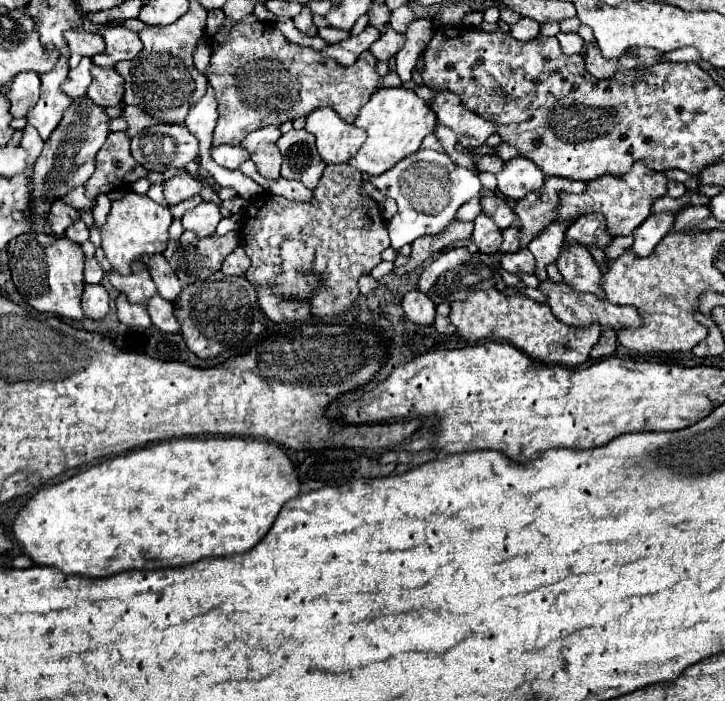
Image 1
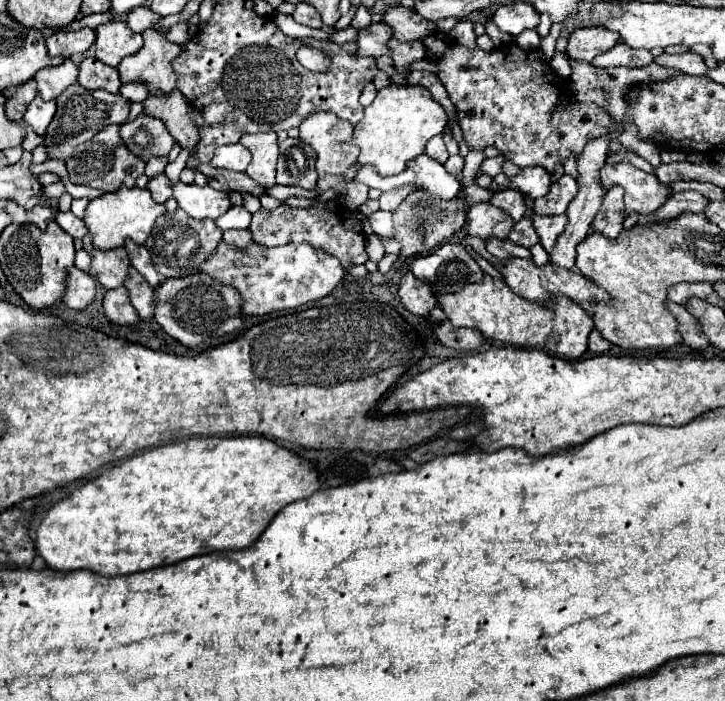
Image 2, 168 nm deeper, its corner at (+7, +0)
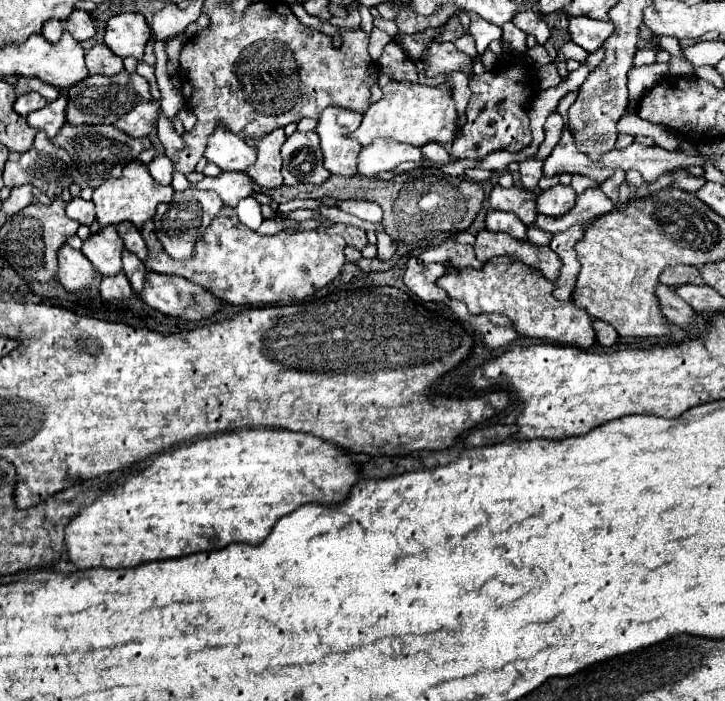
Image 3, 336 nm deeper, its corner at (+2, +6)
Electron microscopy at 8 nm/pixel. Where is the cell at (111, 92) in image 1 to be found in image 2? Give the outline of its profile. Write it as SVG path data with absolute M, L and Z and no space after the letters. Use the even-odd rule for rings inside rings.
M86 57L78 65L78 83L84 89L106 89L110 93L118 93L120 75L116 67L110 67L94 57Z

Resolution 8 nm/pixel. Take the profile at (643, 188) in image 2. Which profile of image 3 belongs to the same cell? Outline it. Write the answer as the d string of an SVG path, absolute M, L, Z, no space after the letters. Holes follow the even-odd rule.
M683 169L673 171L673 187L679 187L679 189L685 189L685 191L693 193L703 183L705 183L705 177L693 177L689 171L683 171Z

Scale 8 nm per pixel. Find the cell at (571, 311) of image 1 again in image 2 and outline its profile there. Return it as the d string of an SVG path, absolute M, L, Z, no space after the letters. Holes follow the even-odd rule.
M508 257L502 261L502 267L498 267L498 271L502 273L506 285L516 291L520 297L526 297L530 301L536 301L536 303L544 303L548 299L548 293L550 295L556 295L556 293L562 293L566 295L568 299L576 301L576 303L592 303L592 301L608 301L606 293L594 285L594 281L588 281L582 273L578 271L570 271L570 269L564 269L564 267L558 267L554 263L548 263L544 267L536 267L532 259L518 259L518 257Z

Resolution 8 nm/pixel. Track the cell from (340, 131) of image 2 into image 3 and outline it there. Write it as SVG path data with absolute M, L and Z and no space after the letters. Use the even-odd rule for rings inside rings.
M327 107L317 119L317 135L321 137L323 165L333 175L353 177L357 173L357 157L361 145L351 133L361 125L361 115L341 107Z

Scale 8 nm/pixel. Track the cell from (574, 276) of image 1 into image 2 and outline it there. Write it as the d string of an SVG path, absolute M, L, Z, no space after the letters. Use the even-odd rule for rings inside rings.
M532 215L532 221L544 249L550 251L556 243L556 237L564 231L568 217L566 215Z

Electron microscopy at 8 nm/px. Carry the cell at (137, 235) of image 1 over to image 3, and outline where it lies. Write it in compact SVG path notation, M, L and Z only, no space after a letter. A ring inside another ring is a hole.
M139 161L129 163L123 169L123 175L119 179L109 179L107 183L103 183L101 187L97 187L93 191L93 203L95 203L95 211L97 211L97 221L99 227L107 227L107 225L119 225L121 221L129 221L135 227L143 227L143 223L147 223L153 215L159 203L169 203L173 197L173 187L163 187L159 183L155 183L147 171L147 167Z

